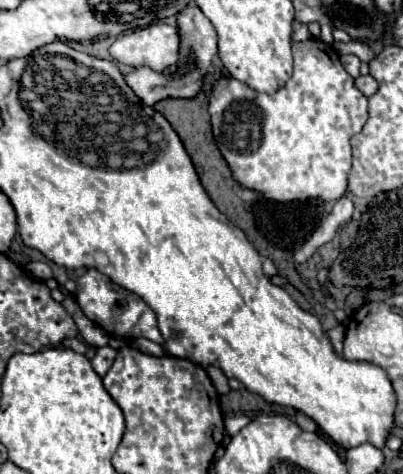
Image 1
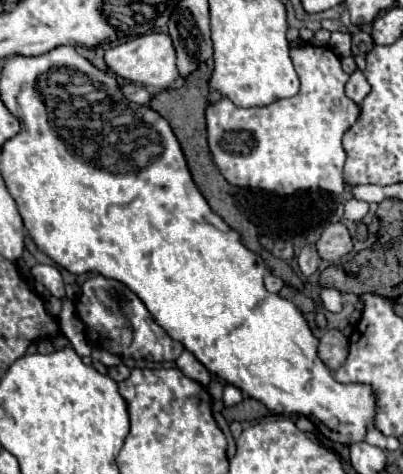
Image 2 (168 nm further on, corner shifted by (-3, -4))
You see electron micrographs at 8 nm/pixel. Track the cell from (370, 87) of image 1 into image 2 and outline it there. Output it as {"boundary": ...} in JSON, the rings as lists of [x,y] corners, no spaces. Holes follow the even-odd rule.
{"boundary":[[[355,70],[351,74],[351,78],[349,78],[347,86],[345,86],[345,92],[357,104],[361,104],[363,98],[371,92],[371,86],[369,86],[369,82],[367,82],[367,78],[365,78],[365,74],[361,70]]]}

